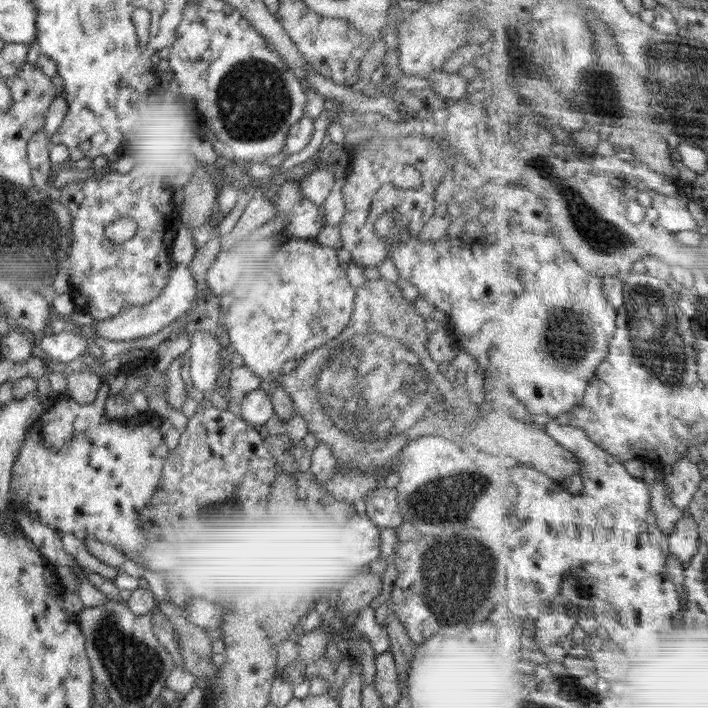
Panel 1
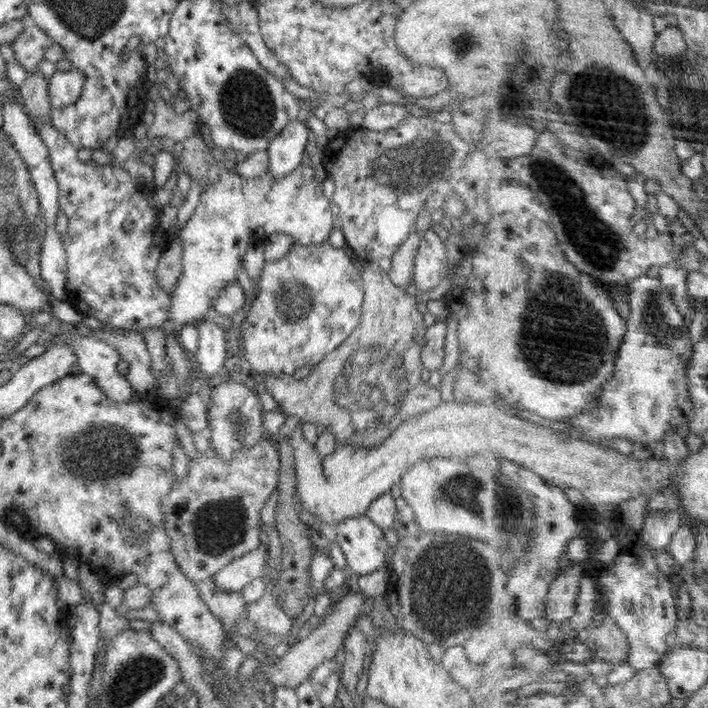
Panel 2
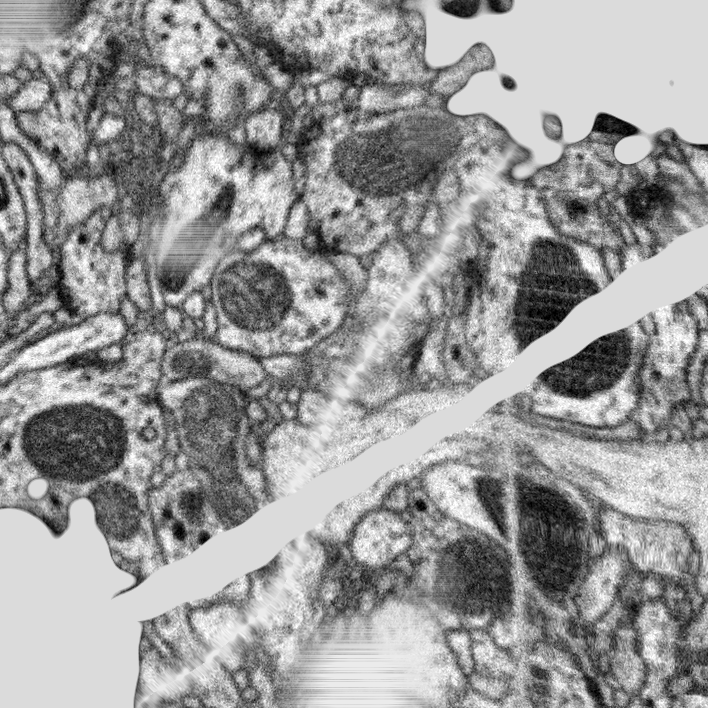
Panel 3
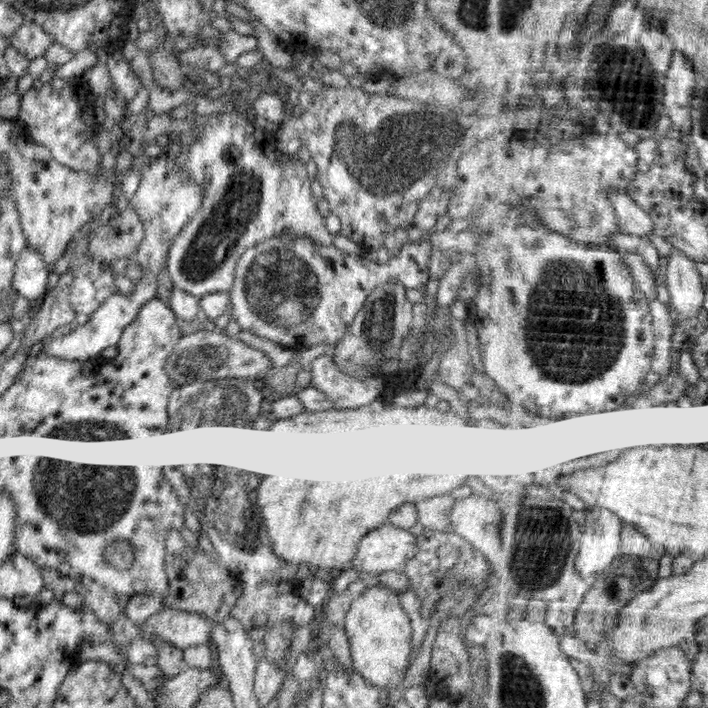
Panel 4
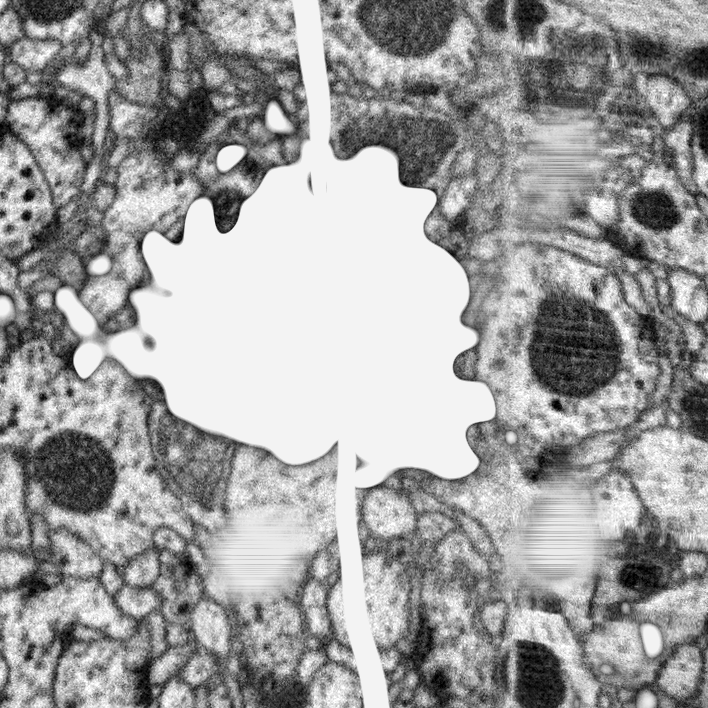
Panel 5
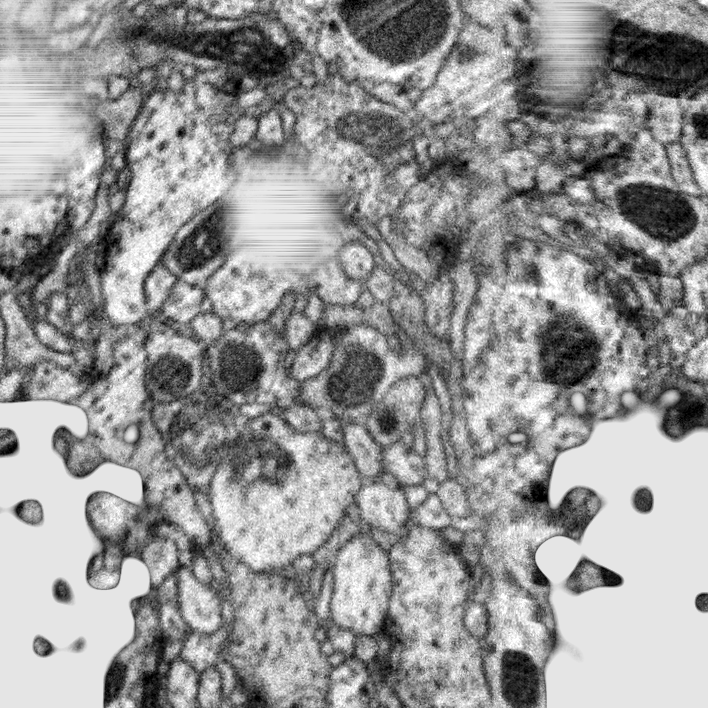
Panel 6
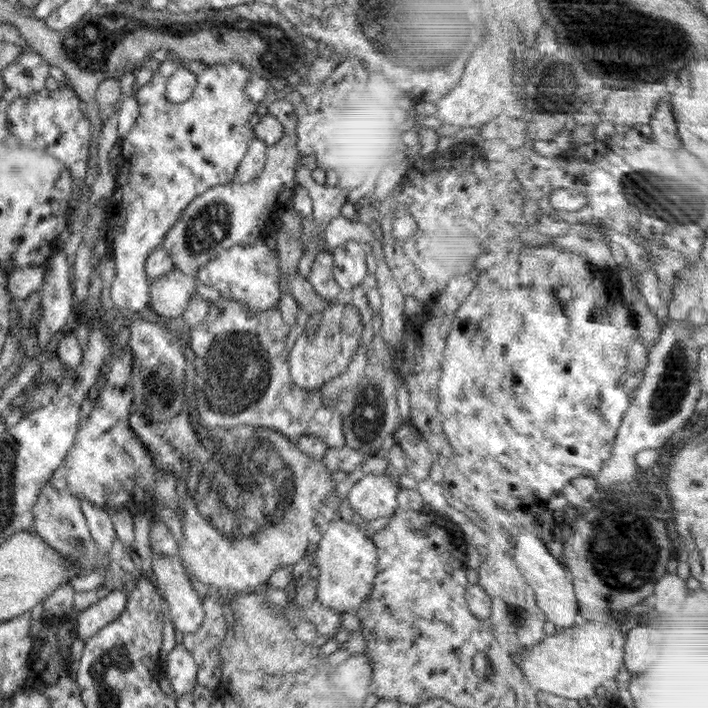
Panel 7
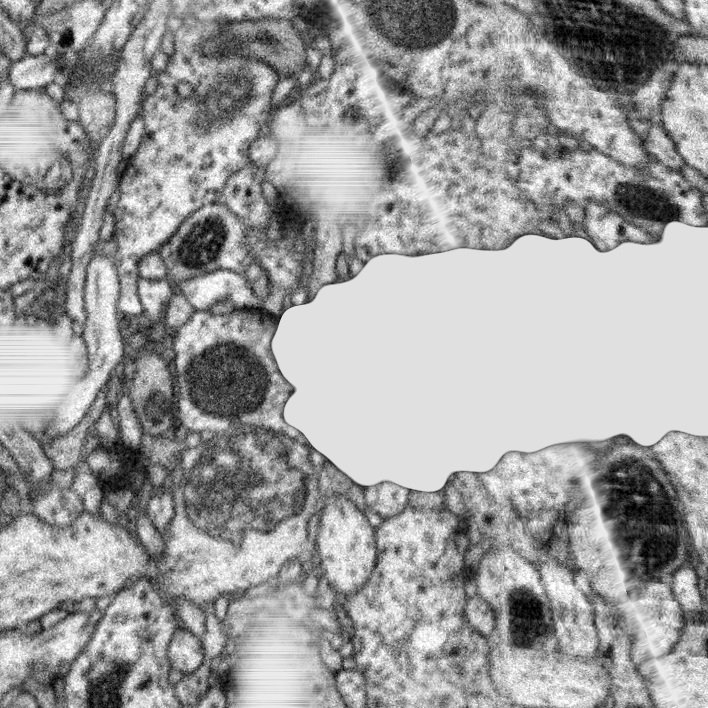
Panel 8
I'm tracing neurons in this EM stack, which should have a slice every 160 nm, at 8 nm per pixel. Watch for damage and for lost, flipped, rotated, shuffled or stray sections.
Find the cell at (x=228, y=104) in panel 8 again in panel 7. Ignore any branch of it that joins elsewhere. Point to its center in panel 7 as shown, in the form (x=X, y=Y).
(x=177, y=150)

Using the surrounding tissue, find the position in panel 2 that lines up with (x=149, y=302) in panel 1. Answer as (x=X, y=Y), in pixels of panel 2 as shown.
(x=159, y=306)

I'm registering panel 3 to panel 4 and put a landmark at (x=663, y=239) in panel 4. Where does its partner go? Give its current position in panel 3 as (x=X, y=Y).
(x=631, y=225)

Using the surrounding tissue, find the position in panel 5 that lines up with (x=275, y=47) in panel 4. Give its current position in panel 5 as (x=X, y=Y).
(x=272, y=77)

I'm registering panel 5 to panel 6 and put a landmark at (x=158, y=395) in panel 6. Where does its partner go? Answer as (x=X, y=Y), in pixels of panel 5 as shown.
(x=140, y=396)

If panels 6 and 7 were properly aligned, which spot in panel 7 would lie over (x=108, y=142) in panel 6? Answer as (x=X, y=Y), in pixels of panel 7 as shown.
(x=104, y=129)

